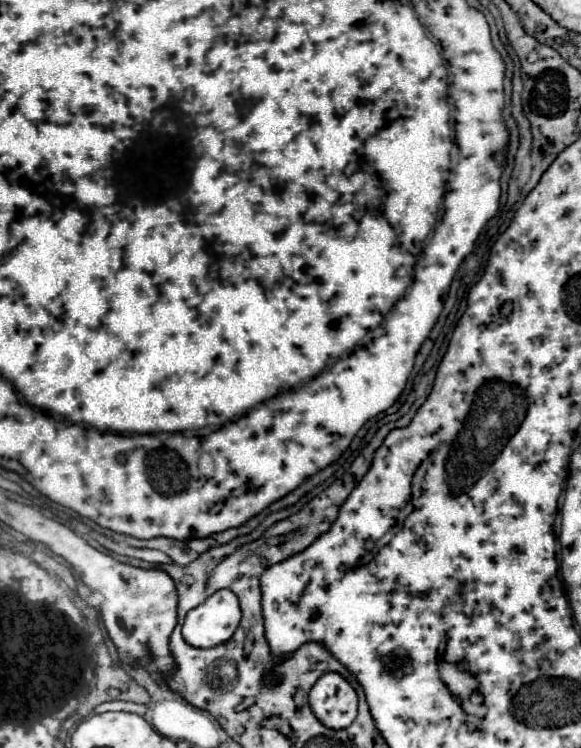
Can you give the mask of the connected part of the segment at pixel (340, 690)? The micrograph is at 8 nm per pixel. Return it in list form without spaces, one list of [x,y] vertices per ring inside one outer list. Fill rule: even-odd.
[[[325,673],[311,687],[309,705],[329,729],[345,729],[357,717],[357,693],[339,673]]]

